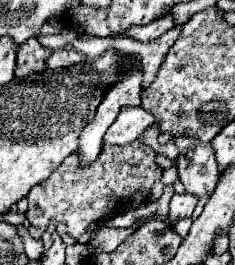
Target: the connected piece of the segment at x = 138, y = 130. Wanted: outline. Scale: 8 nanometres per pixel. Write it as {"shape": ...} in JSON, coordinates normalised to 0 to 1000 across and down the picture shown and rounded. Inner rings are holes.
{"shape":[[[609,404],[515,411],[489,464],[455,487],[438,540],[447,547],[540,547],[540,540],[574,532],[651,464],[660,464],[651,434],[634,419],[617,419]]]}

